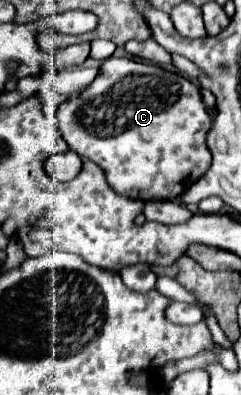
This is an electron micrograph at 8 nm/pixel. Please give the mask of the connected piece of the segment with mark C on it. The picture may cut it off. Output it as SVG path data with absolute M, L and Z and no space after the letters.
M109 57L103 61L99 75L91 85L87 85L79 95L63 101L59 111L58 108L52 109L55 115L46 115L46 98L41 99L41 105L44 104L43 115L49 129L58 129L59 125L59 135L63 135L67 145L97 163L105 173L107 185L117 195L139 201L169 201L185 193L187 187L203 177L211 165L211 151L207 151L207 131L211 129L211 121L199 87L161 67L135 63L127 57Z

